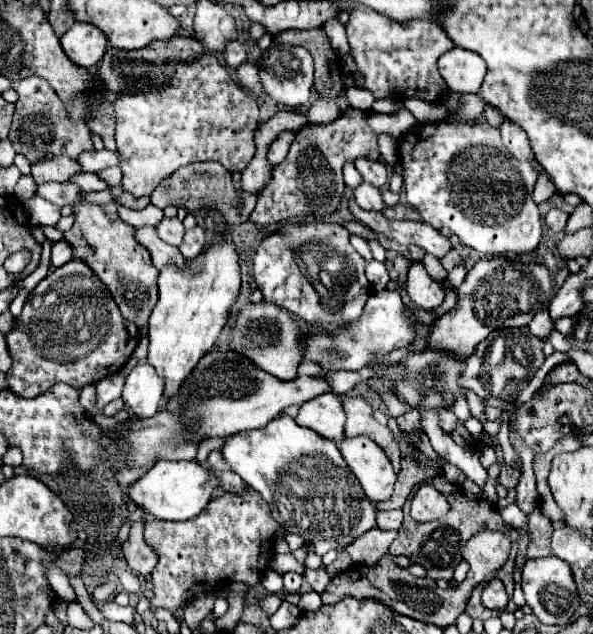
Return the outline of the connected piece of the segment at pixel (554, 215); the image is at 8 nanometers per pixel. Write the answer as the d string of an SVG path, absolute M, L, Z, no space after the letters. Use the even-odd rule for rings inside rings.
M553 207L553 209L545 215L545 223L547 223L547 227L549 227L553 233L557 233L557 231L563 231L563 229L565 229L567 217L569 217L569 215L567 215L565 211Z

